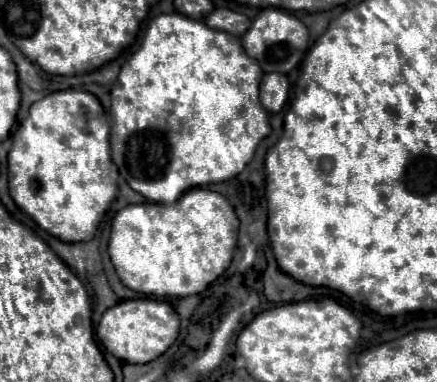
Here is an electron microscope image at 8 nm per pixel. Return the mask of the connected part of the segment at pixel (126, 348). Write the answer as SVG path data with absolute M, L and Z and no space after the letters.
M130 299L110 307L96 329L102 345L124 363L150 363L160 357L178 337L180 317L170 303L158 299Z

